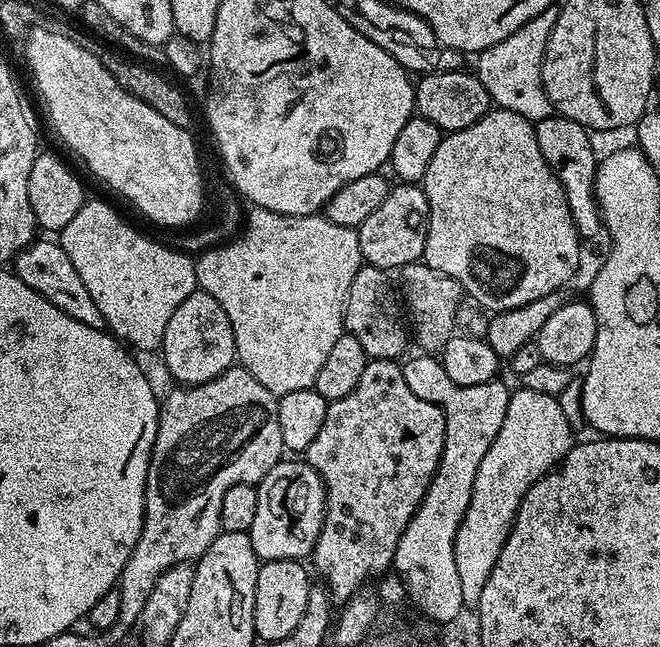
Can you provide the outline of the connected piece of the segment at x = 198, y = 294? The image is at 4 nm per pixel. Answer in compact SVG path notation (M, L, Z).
M199 290L192 292L190 298L186 298L186 302L174 310L170 323L166 325L163 352L164 364L177 385L205 384L218 378L218 374L233 367L236 360L234 330L230 326L230 318L226 318L226 310L222 310L222 306L218 306L217 300L210 298L210 294Z

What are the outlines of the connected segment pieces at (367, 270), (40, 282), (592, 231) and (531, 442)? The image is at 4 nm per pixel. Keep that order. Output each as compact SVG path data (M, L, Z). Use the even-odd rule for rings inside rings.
M364 264L358 274L354 274L350 294L346 294L344 330L347 335L358 338L362 350L371 359L399 361L408 352L410 332L402 315L402 300L397 285L392 285L388 276L391 275L385 269L375 268L373 264Z
M43 238L33 240L27 248L16 255L14 261L16 276L22 282L26 282L26 286L30 286L30 290L42 294L42 298L46 298L54 306L58 306L58 310L70 314L70 318L91 328L104 328L105 322L102 314L98 310L98 306L94 306L94 298L90 298L90 290L86 290L78 270L74 270L74 262L70 262L64 247L55 239L44 239L48 240L43 240Z
M559 114L535 121L534 127L538 150L542 150L542 158L546 158L566 194L566 206L570 206L570 218L574 218L574 226L579 230L581 237L596 236L599 232L601 235L600 208L596 205L598 152L592 147L589 129Z
M523 386L511 393L501 429L478 466L469 508L453 540L465 605L479 605L490 570L494 570L494 562L498 562L498 554L502 554L502 546L510 534L526 490L559 465L572 449L572 435L574 429L566 420L557 397Z

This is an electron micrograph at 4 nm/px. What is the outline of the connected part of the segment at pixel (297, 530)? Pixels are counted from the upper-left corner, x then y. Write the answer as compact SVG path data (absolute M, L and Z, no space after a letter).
M284 458L260 479L256 493L258 494L258 511L254 518L254 526L250 526L247 532L254 546L254 554L260 557L261 561L300 560L307 557L318 542L318 534L324 525L324 511L328 501L320 475L303 459Z

